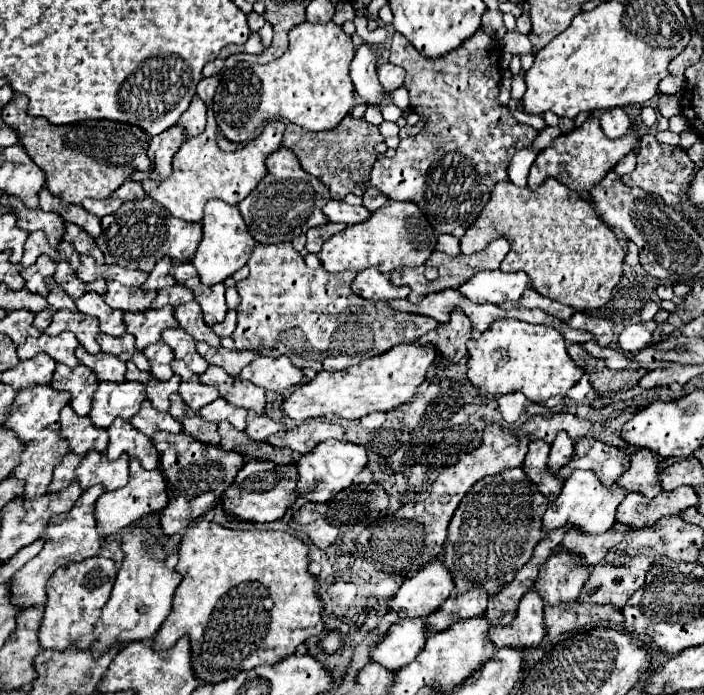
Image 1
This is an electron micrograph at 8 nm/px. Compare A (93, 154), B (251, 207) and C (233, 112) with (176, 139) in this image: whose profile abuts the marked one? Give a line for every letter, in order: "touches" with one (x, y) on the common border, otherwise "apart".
A: touches (148, 156)
B: apart
C: apart

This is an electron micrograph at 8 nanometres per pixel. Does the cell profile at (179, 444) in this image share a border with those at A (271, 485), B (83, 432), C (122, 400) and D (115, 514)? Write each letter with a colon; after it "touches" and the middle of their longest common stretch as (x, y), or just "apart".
A: touches (232, 482)
B: apart
C: apart
D: touches (166, 488)

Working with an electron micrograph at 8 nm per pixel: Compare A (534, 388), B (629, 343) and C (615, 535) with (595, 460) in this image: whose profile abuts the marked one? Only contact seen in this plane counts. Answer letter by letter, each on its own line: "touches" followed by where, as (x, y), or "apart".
A: apart
B: apart
C: apart

